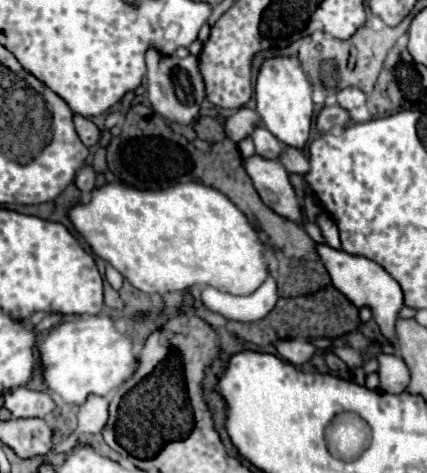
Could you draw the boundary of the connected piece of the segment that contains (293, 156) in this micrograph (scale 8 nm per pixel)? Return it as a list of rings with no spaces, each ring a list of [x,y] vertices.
[[[284,145],[284,151],[280,153],[280,159],[278,159],[278,161],[284,165],[284,169],[286,169],[288,173],[298,173],[298,175],[306,175],[306,173],[308,173],[308,159],[306,159],[306,155],[304,155],[300,149],[296,149],[296,147]]]

